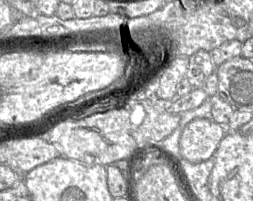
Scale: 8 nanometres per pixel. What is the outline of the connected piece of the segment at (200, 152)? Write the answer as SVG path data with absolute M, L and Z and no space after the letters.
M196 118L182 131L179 147L183 158L200 163L212 158L227 128L213 119Z

